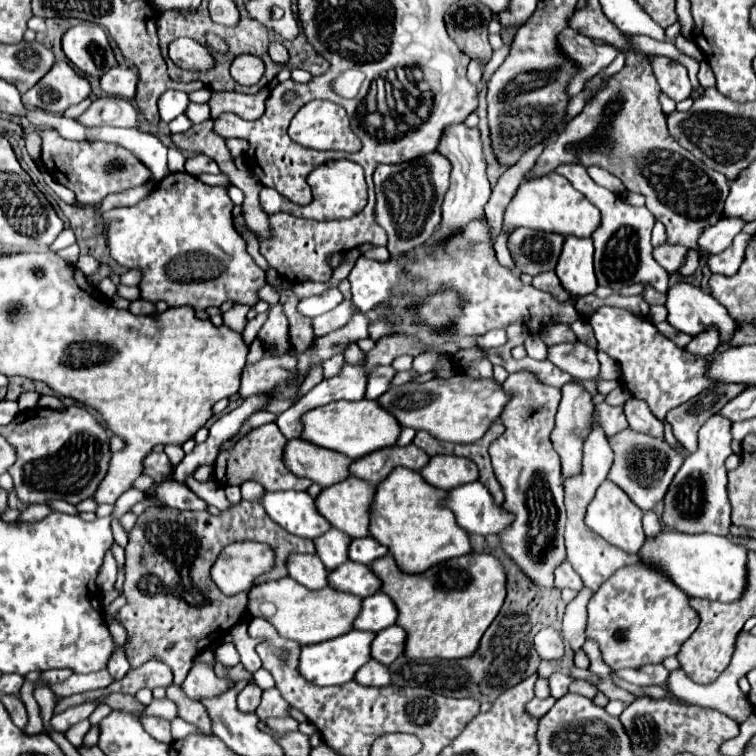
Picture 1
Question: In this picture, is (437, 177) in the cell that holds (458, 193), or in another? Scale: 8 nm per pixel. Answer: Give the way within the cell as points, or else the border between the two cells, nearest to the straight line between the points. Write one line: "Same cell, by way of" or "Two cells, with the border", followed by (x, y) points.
Two cells, with the border (424, 244), (439, 227), (440, 205), (443, 203), (445, 194), (450, 188), (452, 166), (449, 159), (440, 153)

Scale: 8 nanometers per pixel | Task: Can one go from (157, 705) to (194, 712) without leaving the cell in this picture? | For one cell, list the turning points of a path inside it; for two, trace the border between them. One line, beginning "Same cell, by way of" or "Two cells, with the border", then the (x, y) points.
Two cells, with the border (166, 697), (169, 700), (171, 700), (171, 702), (174, 702), (177, 705), (177, 708), (179, 710), (179, 717)

